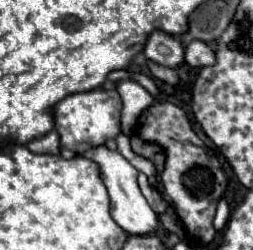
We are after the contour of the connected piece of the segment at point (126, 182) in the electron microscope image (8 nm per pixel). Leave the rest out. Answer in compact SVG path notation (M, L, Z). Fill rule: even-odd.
M95 146L91 150L87 150L83 154L85 158L97 162L99 170L101 170L101 178L103 178L103 184L109 192L109 198L111 198L111 216L113 220L127 232L127 234L151 234L155 232L157 228L157 214L153 212L153 208L149 206L149 202L145 200L145 196L141 194L141 188L137 184L137 168L133 164L129 164L129 160L125 160L117 150L109 150L107 146Z

